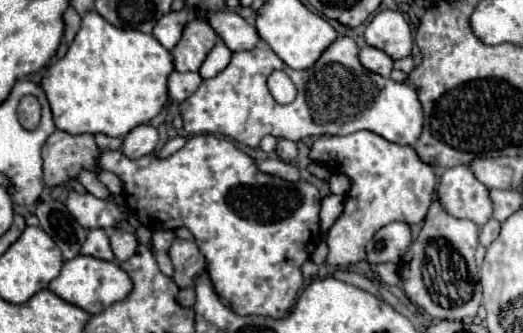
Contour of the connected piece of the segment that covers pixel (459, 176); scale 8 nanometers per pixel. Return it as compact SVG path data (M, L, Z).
M460 164L448 168L438 184L438 200L448 214L456 218L468 218L482 226L492 216L488 188L474 178L468 166Z

